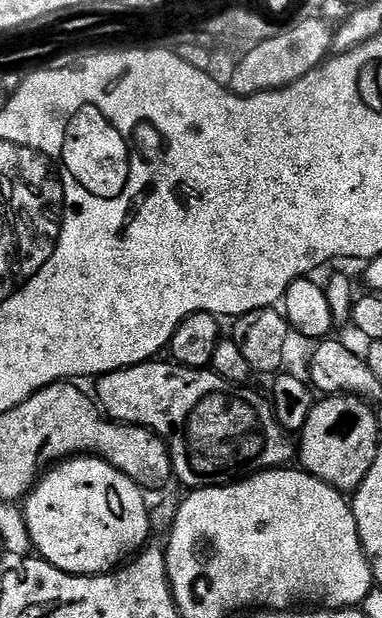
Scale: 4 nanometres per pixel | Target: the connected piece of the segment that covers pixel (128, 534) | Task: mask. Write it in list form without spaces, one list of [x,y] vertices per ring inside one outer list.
[[[73,456],[51,465],[22,501],[35,555],[75,576],[102,576],[121,567],[149,543],[150,504],[144,501],[144,496],[145,489],[98,456]]]

